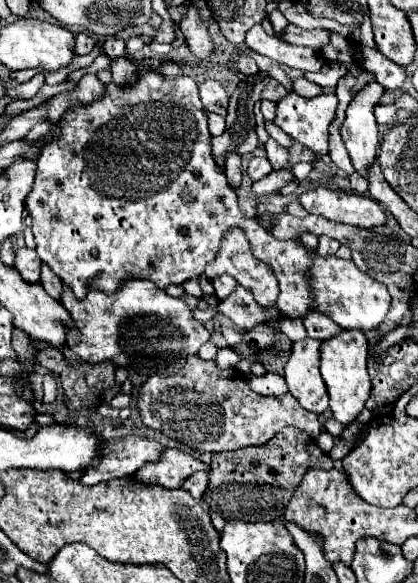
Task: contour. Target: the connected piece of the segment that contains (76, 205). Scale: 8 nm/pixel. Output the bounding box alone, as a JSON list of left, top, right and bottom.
[26,66,314,318]

